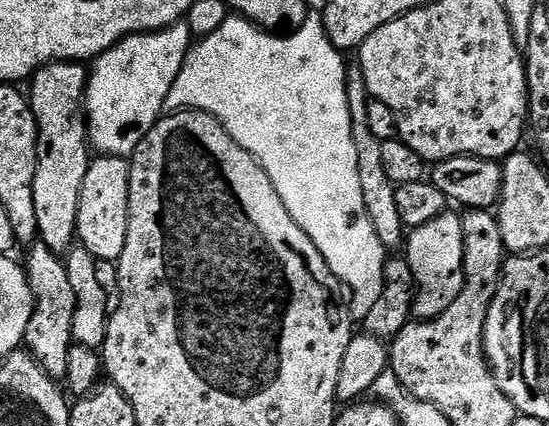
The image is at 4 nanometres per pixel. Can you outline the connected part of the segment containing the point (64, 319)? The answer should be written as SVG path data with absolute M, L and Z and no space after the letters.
M46 244L34 245L30 250L33 251L29 254L27 269L29 280L33 284L33 315L31 316L31 324L27 324L23 346L51 377L63 380L67 376L67 356L75 345L73 329L71 328L71 320L77 307L75 288L71 284L71 276L69 275L66 259L58 251L53 250L52 247Z

